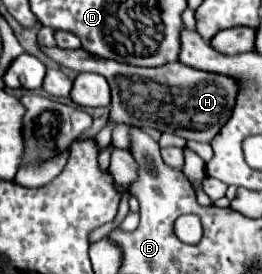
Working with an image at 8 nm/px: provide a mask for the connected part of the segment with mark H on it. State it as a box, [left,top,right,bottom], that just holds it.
[42,48,236,142]

